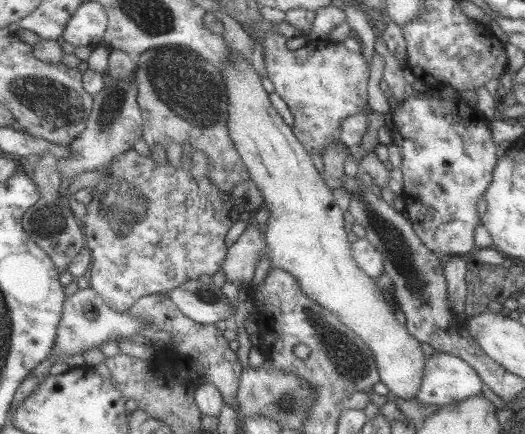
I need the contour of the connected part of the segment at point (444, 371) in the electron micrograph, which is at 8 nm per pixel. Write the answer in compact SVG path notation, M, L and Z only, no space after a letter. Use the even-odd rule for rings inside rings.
M436 351L426 358L420 389L414 399L420 406L448 406L481 395L483 381L455 355Z

